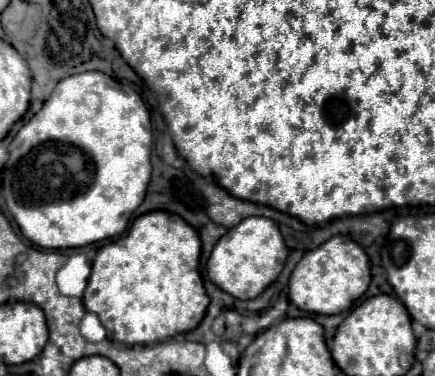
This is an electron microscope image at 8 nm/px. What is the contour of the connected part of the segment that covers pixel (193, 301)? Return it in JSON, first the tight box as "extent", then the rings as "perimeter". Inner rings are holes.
{"extent":[83,210,209,346],"perimeter":[[[163,210],[147,212],[135,218],[123,238],[105,244],[97,252],[83,306],[99,316],[109,340],[127,346],[163,342],[169,336],[191,332],[209,306],[197,268],[199,254],[201,240],[181,216],[169,216]]]}

